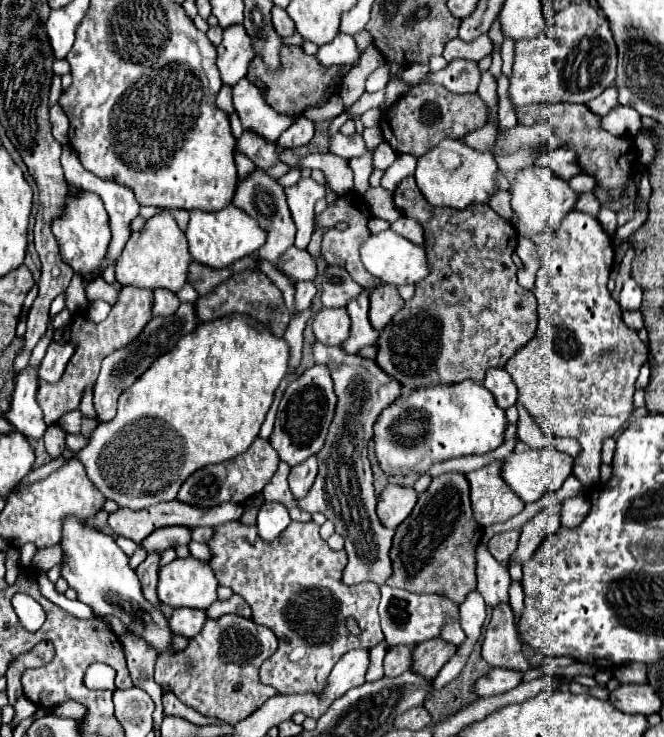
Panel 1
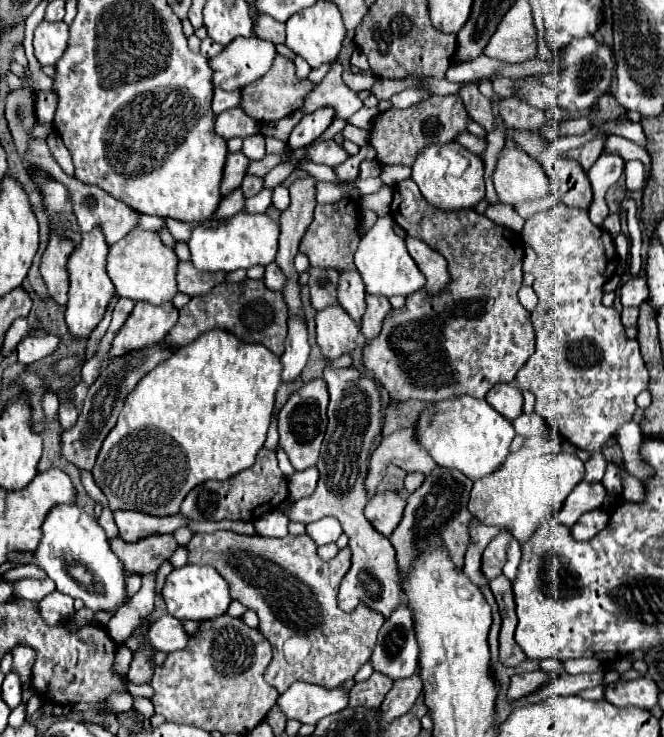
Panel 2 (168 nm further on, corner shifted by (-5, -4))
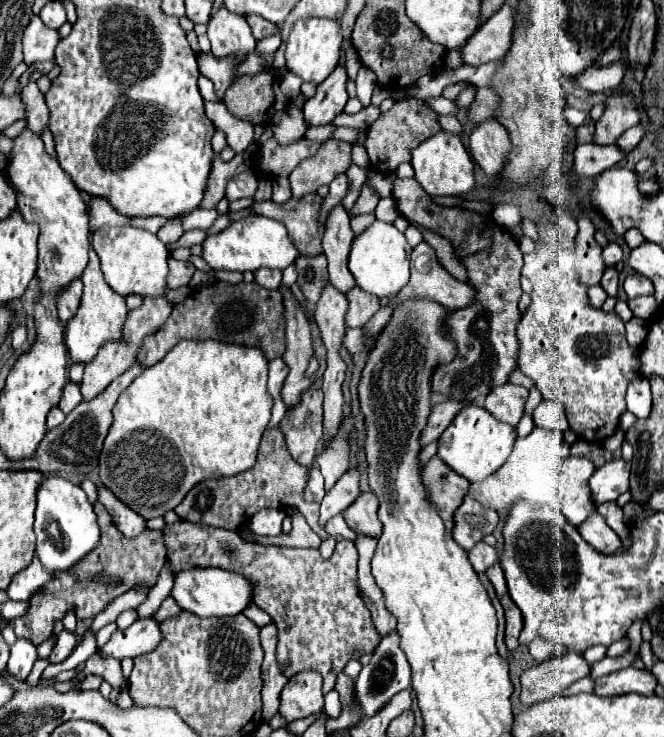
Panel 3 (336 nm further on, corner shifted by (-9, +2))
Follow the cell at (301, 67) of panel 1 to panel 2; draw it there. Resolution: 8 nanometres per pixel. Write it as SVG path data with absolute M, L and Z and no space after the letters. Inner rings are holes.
M277 54L275 60L273 60L273 66L269 68L269 72L263 78L259 78L259 80L255 80L255 82L251 82L251 84L247 84L243 88L241 108L261 124L263 122L275 122L275 120L279 120L283 116L289 116L291 112L299 110L305 104L305 98L309 96L309 92L315 86L317 84L313 84L309 78L303 78L303 80L297 78L295 64L293 64L291 58Z

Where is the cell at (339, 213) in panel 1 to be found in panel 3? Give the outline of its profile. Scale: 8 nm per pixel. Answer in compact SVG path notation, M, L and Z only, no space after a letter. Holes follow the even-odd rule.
M307 194L299 200L291 198L285 204L275 202L255 202L251 206L253 214L275 218L283 222L289 230L289 236L295 240L295 246L303 256L317 256L321 252L323 226L317 224L317 212L321 206L321 196Z

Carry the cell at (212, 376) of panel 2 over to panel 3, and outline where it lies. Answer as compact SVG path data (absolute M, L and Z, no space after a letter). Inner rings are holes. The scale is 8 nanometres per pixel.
M181 340L163 360L145 368L113 406L113 424L99 456L101 482L145 520L163 516L195 484L249 470L255 464L261 436L271 420L271 408L273 398L267 392L267 358L263 352L215 340Z

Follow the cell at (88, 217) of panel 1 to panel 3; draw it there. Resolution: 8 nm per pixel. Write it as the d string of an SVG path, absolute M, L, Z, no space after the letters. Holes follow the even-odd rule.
M89 250L89 264L87 264L81 280L85 284L85 290L83 290L81 306L79 306L77 314L67 324L65 344L67 344L67 350L69 350L71 362L89 364L97 356L97 352L103 344L121 340L129 308L125 306L125 298L119 296L117 292L111 292L109 284L103 280L103 272L99 268L99 260L97 260L93 250Z

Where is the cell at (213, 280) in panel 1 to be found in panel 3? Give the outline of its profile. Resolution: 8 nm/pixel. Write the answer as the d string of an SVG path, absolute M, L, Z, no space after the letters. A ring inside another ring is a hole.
M169 258L169 274L167 274L167 288L181 288L187 286L191 276L195 272L195 266L191 262L181 262L175 258Z

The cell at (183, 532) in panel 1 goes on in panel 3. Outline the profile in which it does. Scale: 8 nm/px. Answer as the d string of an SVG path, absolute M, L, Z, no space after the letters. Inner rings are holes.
M95 502L93 510L97 514L97 524L101 530L99 544L87 556L83 556L73 568L65 572L53 572L53 580L31 596L29 610L11 622L17 638L31 640L35 646L39 646L43 640L47 640L53 634L53 624L57 620L63 620L69 610L73 610L79 620L93 618L99 612L103 612L107 604L111 604L117 596L133 588L149 590L155 586L167 554L167 548L163 544L163 534L159 530L143 530L135 538L125 538L115 528L103 504Z

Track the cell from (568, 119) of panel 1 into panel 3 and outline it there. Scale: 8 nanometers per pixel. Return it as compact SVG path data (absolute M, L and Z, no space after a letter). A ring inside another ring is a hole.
M477 88L475 100L467 106L467 116L473 124L481 124L483 120L491 118L497 108L497 96L491 88Z

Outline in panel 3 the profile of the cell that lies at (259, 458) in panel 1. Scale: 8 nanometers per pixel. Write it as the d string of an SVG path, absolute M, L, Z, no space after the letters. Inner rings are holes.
M273 426L265 430L261 448L259 448L259 460L255 462L251 470L237 474L233 478L217 478L217 480L199 482L195 488L189 490L189 494L175 508L175 512L181 520L193 522L193 524L207 524L207 526L225 528L225 530L241 530L249 522L251 514L259 512L261 508L285 510L293 506L305 516L309 526L323 541L328 538L328 535L318 523L319 504L309 504L303 500L307 478L309 478L309 468L297 464L291 458L281 428Z

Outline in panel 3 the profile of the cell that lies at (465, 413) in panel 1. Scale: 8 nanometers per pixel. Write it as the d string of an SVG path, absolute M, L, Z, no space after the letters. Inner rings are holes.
M469 404L463 408L463 412L459 412L459 416L455 416L455 420L447 426L443 436L439 438L437 456L445 460L445 464L451 466L457 474L465 476L469 482L481 482L505 464L505 460L513 450L515 440L517 432L513 426L503 424L495 416L491 416L485 408Z

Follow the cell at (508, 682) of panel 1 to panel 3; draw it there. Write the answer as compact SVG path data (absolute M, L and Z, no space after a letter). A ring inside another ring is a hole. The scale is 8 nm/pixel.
M567 652L565 656L545 660L521 674L521 704L531 706L555 698L557 692L589 676L589 672L591 664L587 664L579 652Z

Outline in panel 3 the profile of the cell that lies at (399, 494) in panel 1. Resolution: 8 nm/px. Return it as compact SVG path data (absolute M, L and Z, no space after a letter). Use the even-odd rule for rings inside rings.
M363 492L357 496L357 500L343 512L343 518L347 526L365 536L379 538L381 536L381 524L377 520L377 500L371 496L371 492Z

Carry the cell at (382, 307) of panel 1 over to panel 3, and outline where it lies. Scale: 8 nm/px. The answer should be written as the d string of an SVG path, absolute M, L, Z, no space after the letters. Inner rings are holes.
M353 286L347 294L349 310L345 314L345 324L349 328L363 328L363 324L379 310L379 298L363 292L359 286Z

